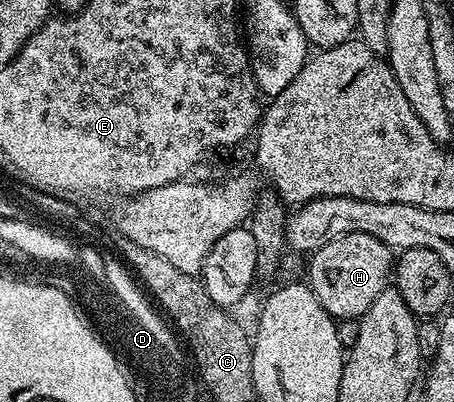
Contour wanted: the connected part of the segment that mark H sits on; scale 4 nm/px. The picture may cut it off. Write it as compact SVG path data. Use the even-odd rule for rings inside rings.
M347 233L347 237L339 237L323 245L323 249L312 252L310 259L313 260L309 263L307 285L315 293L319 305L323 305L323 309L327 309L327 313L337 321L360 320L361 315L371 309L371 301L375 301L375 297L379 297L379 293L383 293L390 286L391 272L395 267L394 252L387 245L383 245L383 241L371 237L371 233Z

